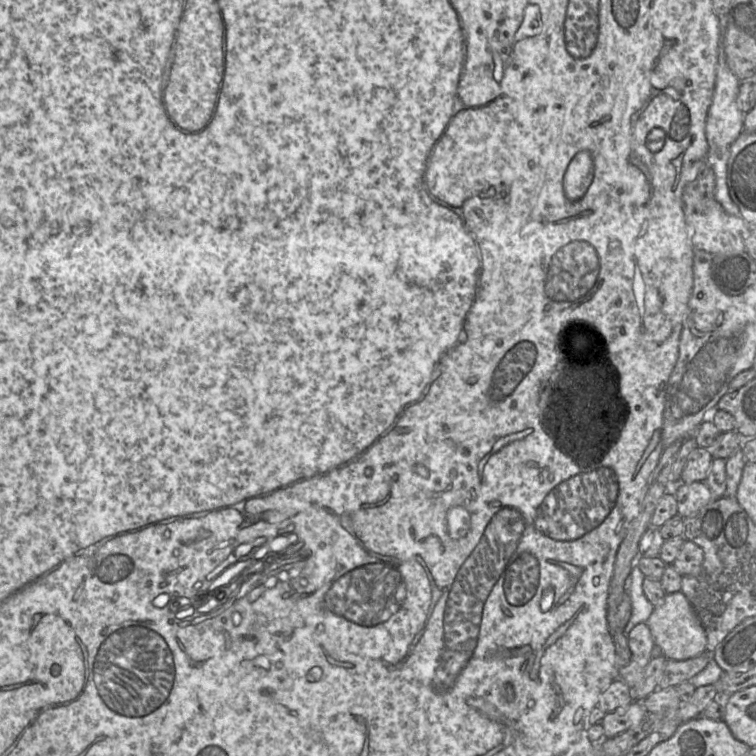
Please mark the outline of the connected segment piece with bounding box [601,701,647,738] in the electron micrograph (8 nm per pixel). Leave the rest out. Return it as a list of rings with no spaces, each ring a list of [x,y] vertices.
[[[633,701],[624,708],[618,708],[613,712],[606,713],[601,721],[604,737],[612,738],[637,726],[647,714],[641,702]]]

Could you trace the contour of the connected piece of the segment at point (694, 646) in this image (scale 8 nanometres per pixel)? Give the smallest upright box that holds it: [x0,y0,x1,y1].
[646,592,707,660]

